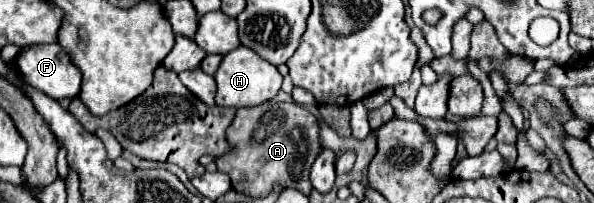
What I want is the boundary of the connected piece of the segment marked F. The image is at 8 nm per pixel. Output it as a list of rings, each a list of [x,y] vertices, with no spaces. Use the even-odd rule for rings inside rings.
[[[58,44],[22,48],[16,68],[28,84],[54,100],[74,98],[80,92],[82,74]]]

